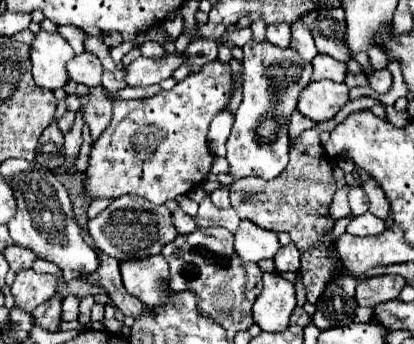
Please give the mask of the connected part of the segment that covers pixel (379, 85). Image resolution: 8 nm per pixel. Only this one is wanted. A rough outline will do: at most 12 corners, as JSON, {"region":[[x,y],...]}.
{"region":[[388,69],[374,71],[370,87],[376,93],[388,93],[392,75]]}

